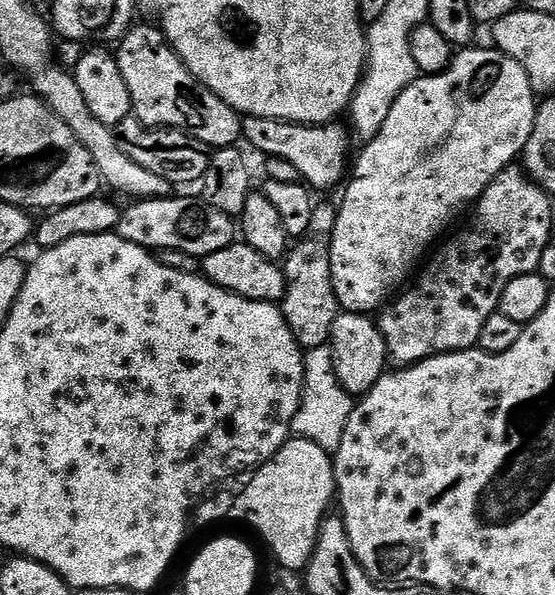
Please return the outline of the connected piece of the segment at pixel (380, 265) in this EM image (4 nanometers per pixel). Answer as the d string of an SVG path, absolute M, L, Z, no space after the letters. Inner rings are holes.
M469 46L458 51L450 60L449 67L439 74L434 76L422 75L415 82L411 82L411 86L407 86L407 90L403 90L403 94L399 94L399 98L395 98L395 106L391 106L391 114L387 114L387 122L383 122L383 130L379 130L379 134L375 134L375 138L362 147L365 149L358 156L356 153L351 175L344 185L344 188L346 187L345 197L339 200L337 221L331 235L328 237L329 253L331 254L331 278L335 286L338 305L344 311L369 314L372 313L372 308L374 310L380 309L414 275L415 267L413 268L413 263L417 259L420 261L426 255L425 247L428 244L430 246L436 245L454 227L453 219L461 211L464 213L470 205L476 202L483 194L483 190L487 190L487 186L491 186L491 182L495 182L495 178L499 173L516 161L513 160L516 156L518 159L524 153L527 138L531 138L531 130L535 126L538 97L534 93L523 66L519 66L519 62L515 62L515 58L497 51L496 47L493 46L488 46L489 48L477 47Z

